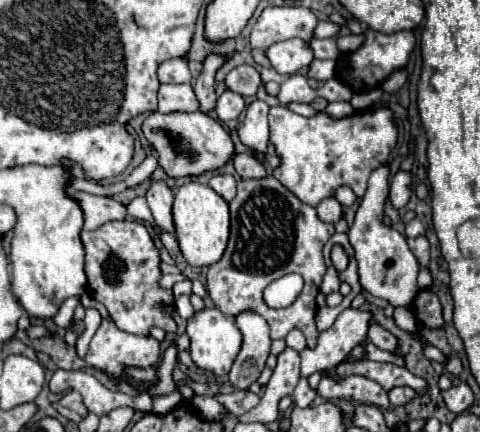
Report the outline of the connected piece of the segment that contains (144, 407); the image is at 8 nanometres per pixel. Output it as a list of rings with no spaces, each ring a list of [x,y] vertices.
[[[58,369],[52,379],[50,379],[50,391],[52,393],[62,393],[74,389],[82,395],[86,401],[86,407],[90,413],[104,415],[116,407],[132,407],[142,413],[152,411],[152,397],[144,391],[140,395],[126,395],[120,391],[110,391],[104,387],[96,377],[92,377],[86,371],[66,371]]]

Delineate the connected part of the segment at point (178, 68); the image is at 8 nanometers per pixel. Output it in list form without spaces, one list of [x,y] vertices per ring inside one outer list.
[[[176,57],[160,63],[158,79],[160,83],[190,83],[190,69],[186,59]]]

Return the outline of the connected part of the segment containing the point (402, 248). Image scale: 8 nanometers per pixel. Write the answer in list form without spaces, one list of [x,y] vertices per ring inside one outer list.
[[[380,165],[372,171],[368,179],[366,195],[360,199],[354,225],[348,229],[350,245],[354,247],[354,259],[358,263],[358,277],[364,291],[374,297],[386,299],[394,307],[410,305],[418,293],[416,277],[418,277],[418,261],[408,249],[406,237],[396,229],[384,225],[384,203],[388,199],[388,165]]]

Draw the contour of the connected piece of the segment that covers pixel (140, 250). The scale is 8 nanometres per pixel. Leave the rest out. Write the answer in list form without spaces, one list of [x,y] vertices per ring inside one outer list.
[[[110,221],[94,231],[82,231],[80,239],[86,247],[86,277],[88,293],[108,309],[112,323],[132,335],[148,335],[152,327],[162,327],[166,333],[176,331],[172,313],[174,293],[160,287],[160,253],[140,221]]]

